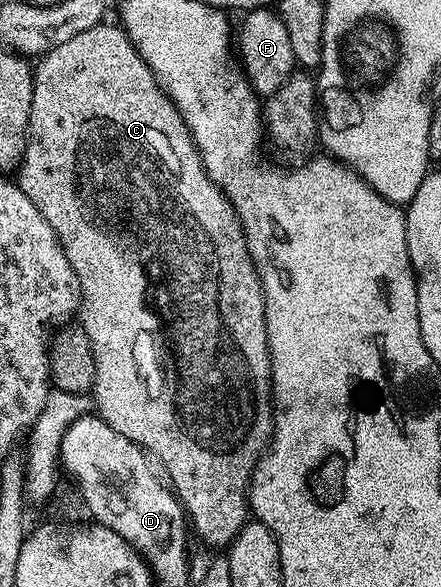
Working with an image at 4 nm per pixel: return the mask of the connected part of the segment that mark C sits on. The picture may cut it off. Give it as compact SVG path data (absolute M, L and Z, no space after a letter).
M105 21L94 25L78 33L78 37L70 37L70 41L62 41L62 45L51 47L39 56L32 76L34 101L30 105L28 144L26 153L20 158L18 182L22 193L34 201L38 213L42 213L50 229L54 229L66 253L66 261L70 261L70 269L74 269L80 286L78 323L84 328L93 351L94 379L90 395L94 400L95 414L103 423L110 425L114 433L122 433L122 437L137 443L159 464L162 471L164 466L163 474L184 506L195 538L197 535L208 547L228 549L249 522L248 489L252 470L274 435L272 362L266 333L264 290L234 205L224 196L220 187L210 181L204 162L200 160L200 151L194 145L184 118L172 104L172 98L161 89L159 81L143 57L136 52L136 46L123 27L112 23Z

